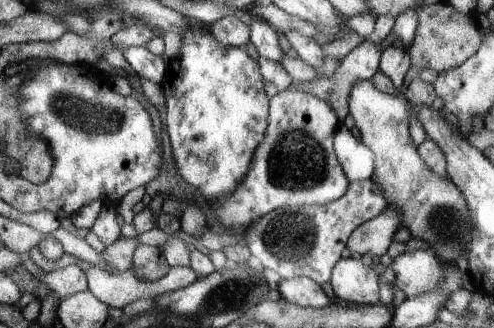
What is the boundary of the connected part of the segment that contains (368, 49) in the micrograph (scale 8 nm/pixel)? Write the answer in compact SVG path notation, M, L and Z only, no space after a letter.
M365 39L358 47L352 49L350 53L347 53L338 64L338 67L334 70L331 76L320 75L318 79L314 82L299 82L293 83L289 86L293 90L298 91L319 97L329 103L332 106L332 109L336 112L340 123L343 123L344 118L349 113L349 95L351 89L354 87L354 84L358 82L369 80L371 77L379 70L379 61L381 58L381 48L382 41L375 41L371 39Z

